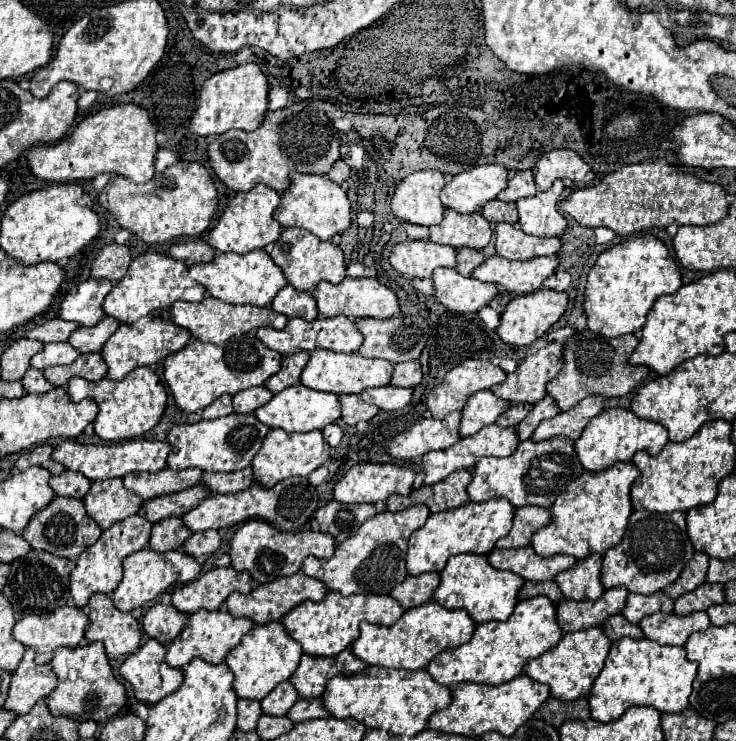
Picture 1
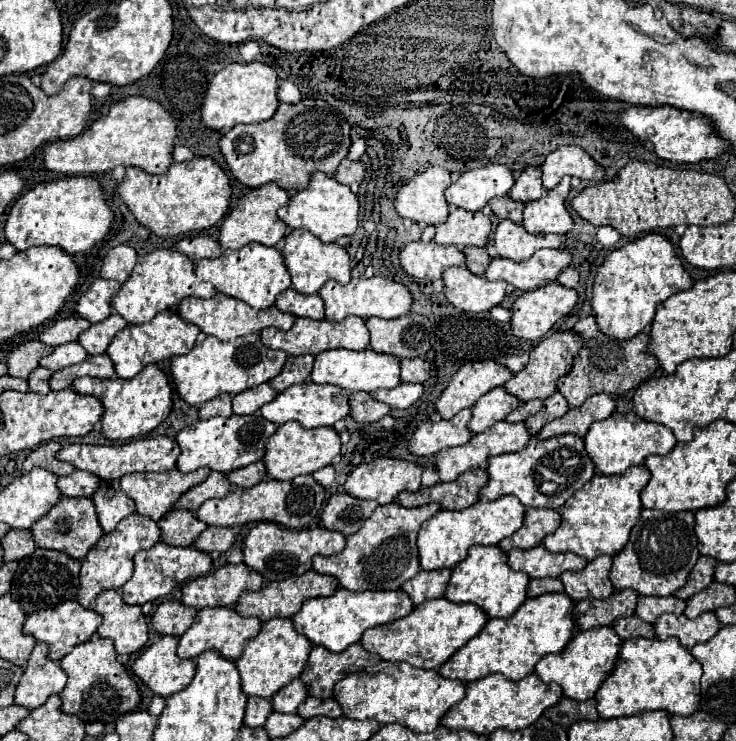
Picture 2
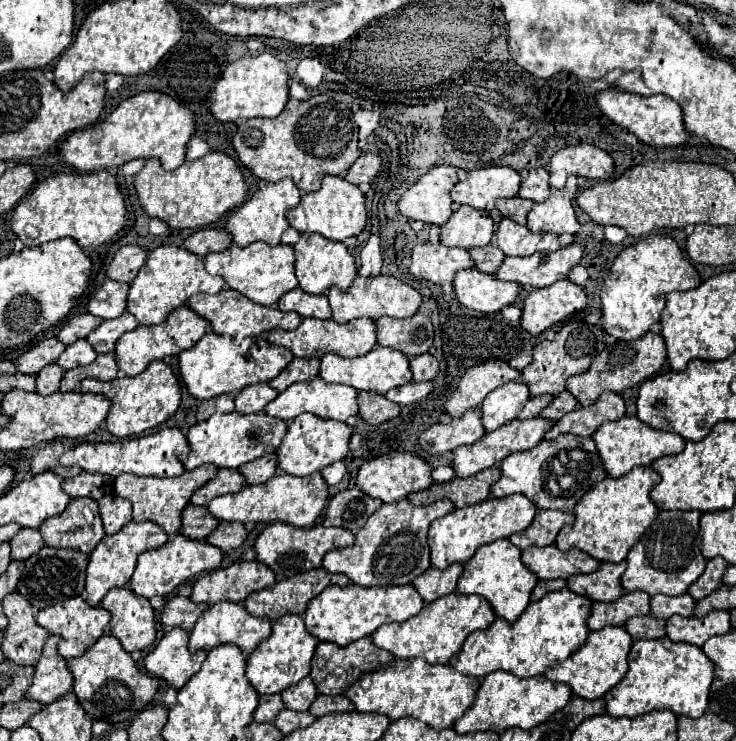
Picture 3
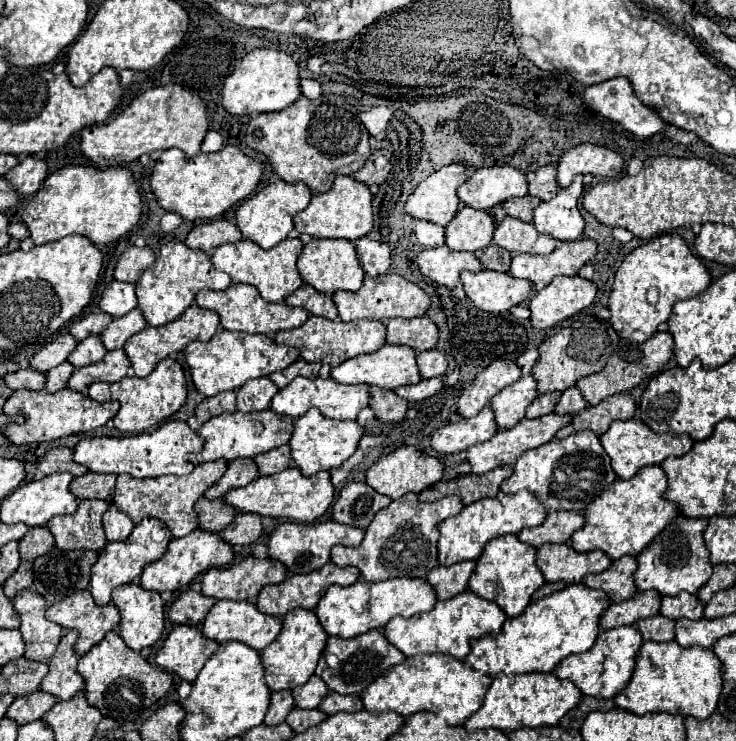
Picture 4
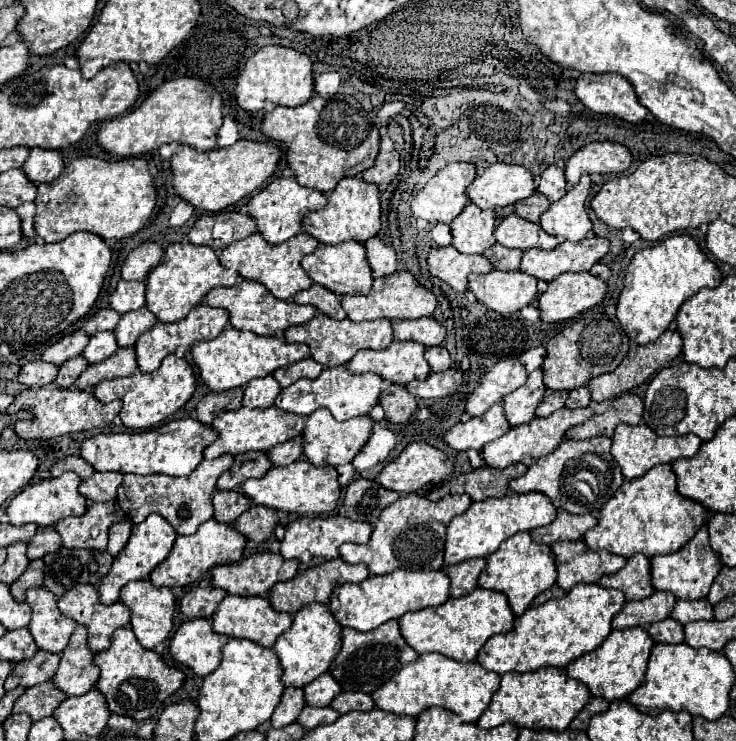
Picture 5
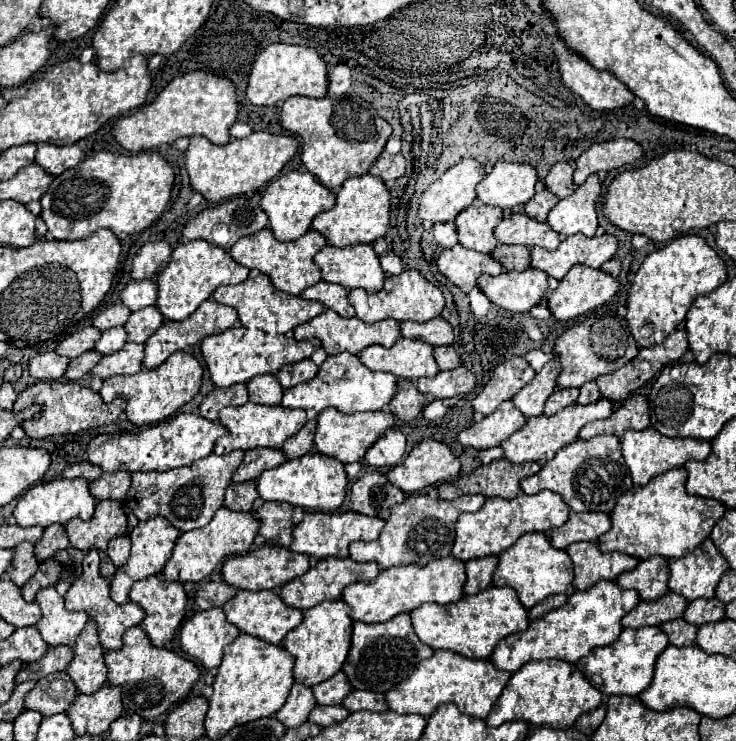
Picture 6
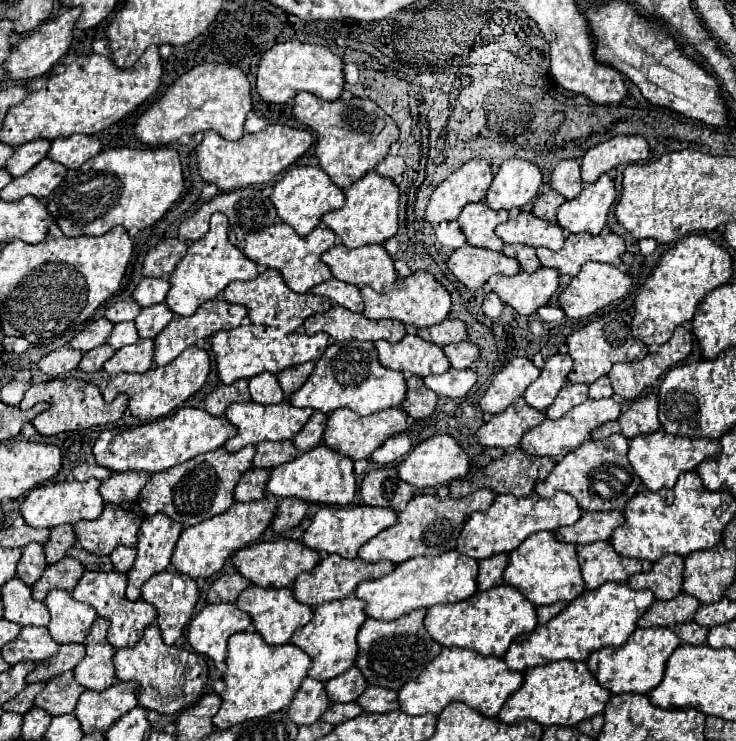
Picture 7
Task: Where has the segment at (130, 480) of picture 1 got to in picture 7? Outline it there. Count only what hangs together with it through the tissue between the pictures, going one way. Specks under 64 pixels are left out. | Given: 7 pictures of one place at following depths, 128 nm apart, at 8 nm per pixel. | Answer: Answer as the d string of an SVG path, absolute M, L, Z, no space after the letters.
M244 446L238 452L218 448L200 454L184 464L178 464L176 468L168 468L166 472L152 474L152 480L144 486L138 496L138 504L146 512L146 516L164 512L172 516L172 520L184 524L184 528L194 526L216 514L222 514L234 504L234 488L240 482L240 476L252 468L254 454L256 446Z

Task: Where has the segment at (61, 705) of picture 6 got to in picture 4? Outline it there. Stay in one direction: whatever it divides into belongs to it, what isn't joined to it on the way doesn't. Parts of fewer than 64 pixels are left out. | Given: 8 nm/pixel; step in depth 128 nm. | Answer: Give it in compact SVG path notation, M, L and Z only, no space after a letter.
M36 690L28 696L18 696L8 708L6 716L16 720L18 724L28 724L28 722L40 720L56 702L58 702L56 696L46 694L44 690Z

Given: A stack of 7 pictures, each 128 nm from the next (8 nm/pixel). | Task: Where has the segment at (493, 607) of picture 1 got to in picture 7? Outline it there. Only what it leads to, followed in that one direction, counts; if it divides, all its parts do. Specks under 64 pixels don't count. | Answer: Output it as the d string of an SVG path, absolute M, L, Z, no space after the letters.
M538 532L528 536L514 552L510 552L508 558L508 570L504 572L506 584L518 588L536 606L554 604L560 600L570 602L580 598L586 590L578 564L576 546L556 540L554 532Z

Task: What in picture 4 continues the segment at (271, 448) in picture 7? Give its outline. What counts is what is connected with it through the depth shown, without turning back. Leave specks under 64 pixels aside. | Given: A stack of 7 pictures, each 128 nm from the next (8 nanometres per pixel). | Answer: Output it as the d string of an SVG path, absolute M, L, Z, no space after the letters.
M232 460L232 462L228 462L226 474L216 484L212 484L204 492L204 496L206 498L224 498L228 490L246 486L248 482L252 482L256 478L258 478L258 468L256 468L254 460Z

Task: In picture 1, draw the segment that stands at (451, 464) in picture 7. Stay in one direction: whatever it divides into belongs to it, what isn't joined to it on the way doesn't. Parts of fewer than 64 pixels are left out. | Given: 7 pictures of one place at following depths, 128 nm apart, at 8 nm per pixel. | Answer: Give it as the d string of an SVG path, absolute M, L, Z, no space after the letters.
M356 464L334 486L338 502L386 502L392 494L408 496L416 472L398 464Z

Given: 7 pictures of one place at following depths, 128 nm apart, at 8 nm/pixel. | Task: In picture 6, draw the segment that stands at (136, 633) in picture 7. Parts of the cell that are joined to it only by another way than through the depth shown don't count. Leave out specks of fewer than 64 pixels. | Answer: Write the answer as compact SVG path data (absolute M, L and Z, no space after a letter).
M94 548L86 554L84 558L84 572L80 576L80 580L76 580L70 590L66 592L66 608L68 610L84 610L88 612L88 616L92 616L96 622L98 622L98 632L100 632L100 644L104 650L118 650L122 648L122 636L128 628L132 626L138 626L142 624L144 620L144 610L138 606L138 604L132 604L128 602L126 606L120 606L116 604L112 598L110 598L110 578L104 578L98 570L98 564L100 564L100 558L94 554Z

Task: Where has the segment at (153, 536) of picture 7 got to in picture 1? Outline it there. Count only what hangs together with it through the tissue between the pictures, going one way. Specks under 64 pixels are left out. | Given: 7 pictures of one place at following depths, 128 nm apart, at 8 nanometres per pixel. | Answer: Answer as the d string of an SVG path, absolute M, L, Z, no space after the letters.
M134 514L130 518L124 518L124 520L116 522L112 528L104 530L102 536L98 538L98 542L92 544L88 550L84 550L78 556L76 568L70 574L70 594L74 598L74 606L84 608L94 592L112 594L118 588L120 580L122 580L122 562L124 562L124 558L128 554L132 554L136 550L144 550L148 546L150 530L152 530L152 524L148 520L144 520L142 516L138 516L138 514Z

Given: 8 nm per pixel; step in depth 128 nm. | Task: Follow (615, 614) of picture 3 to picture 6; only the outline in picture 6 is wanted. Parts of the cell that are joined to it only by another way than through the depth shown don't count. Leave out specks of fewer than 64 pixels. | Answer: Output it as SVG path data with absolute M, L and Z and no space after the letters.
M668 592L664 598L640 602L632 612L628 612L622 618L622 624L624 628L632 628L632 630L638 630L642 626L660 626L664 622L682 618L686 606L688 600L684 600L680 594Z

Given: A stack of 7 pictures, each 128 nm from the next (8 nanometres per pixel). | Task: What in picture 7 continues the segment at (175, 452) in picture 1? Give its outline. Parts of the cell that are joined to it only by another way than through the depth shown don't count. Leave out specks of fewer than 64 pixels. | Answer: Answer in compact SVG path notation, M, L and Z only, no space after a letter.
M236 402L236 404L230 404L226 408L226 418L238 426L238 434L234 438L230 438L224 448L228 452L238 452L240 448L248 446L248 444L258 444L262 440L288 440L288 438L294 438L302 426L308 422L308 418L312 416L312 408L296 408L288 402L282 402L282 404L258 404L258 402Z

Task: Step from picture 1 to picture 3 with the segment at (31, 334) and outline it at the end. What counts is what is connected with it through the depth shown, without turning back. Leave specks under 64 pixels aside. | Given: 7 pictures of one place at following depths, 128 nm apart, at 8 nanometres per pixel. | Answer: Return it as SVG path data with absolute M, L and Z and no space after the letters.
M78 314L74 316L58 334L58 338L64 344L74 344L78 338L86 338L94 328L98 328L102 324L100 318L92 316L92 314Z

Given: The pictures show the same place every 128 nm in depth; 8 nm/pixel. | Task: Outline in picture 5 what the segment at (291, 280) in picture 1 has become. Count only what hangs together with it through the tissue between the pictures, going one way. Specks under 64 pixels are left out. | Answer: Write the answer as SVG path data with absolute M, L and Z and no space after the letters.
M342 242L336 246L318 244L318 248L302 258L308 276L336 294L368 294L372 290L372 268L368 266L366 248L360 242Z

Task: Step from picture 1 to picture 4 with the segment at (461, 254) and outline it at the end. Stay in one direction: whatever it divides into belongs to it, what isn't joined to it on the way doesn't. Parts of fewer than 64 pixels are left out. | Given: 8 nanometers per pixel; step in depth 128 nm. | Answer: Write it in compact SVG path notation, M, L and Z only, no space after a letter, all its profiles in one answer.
M490 244L486 250L480 250L480 252L476 252L476 256L478 256L478 260L486 266L486 268L490 268L490 270L510 270L510 262L512 262L512 256L510 256L510 252L504 252L500 246L496 246L496 244Z

